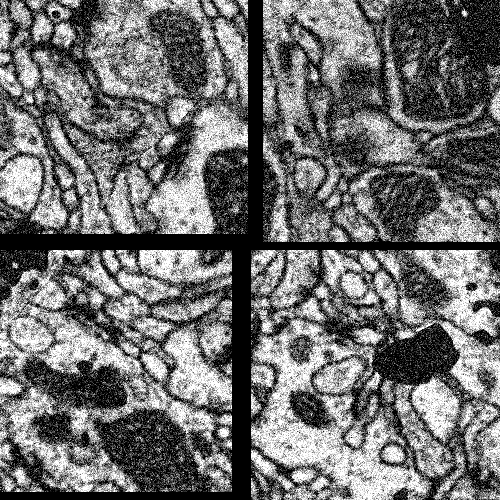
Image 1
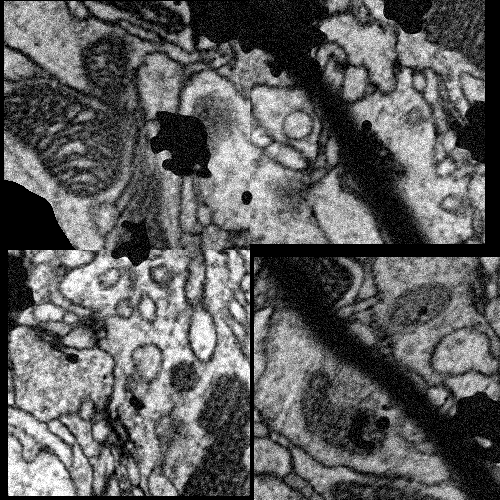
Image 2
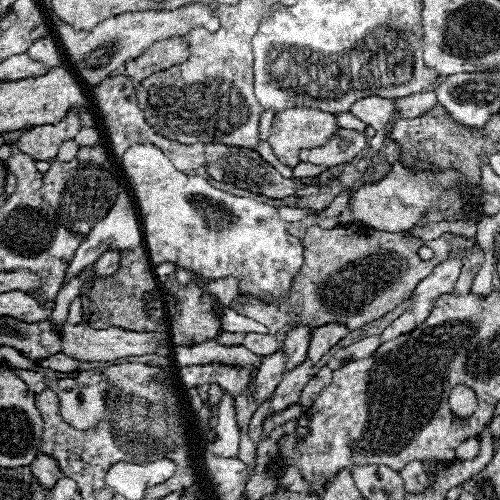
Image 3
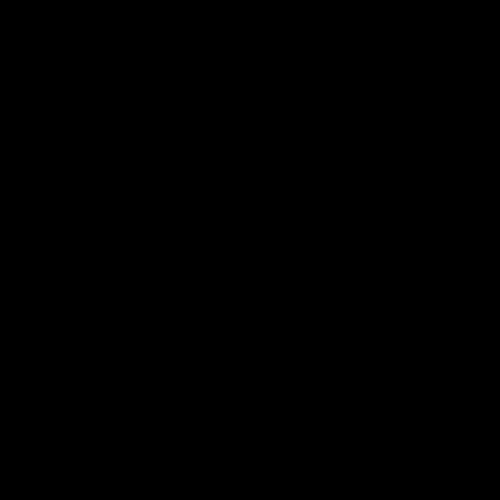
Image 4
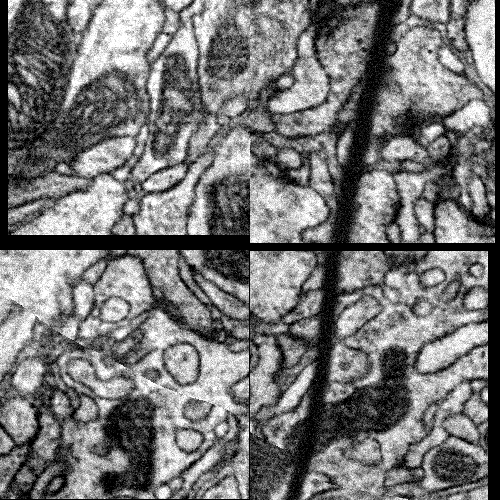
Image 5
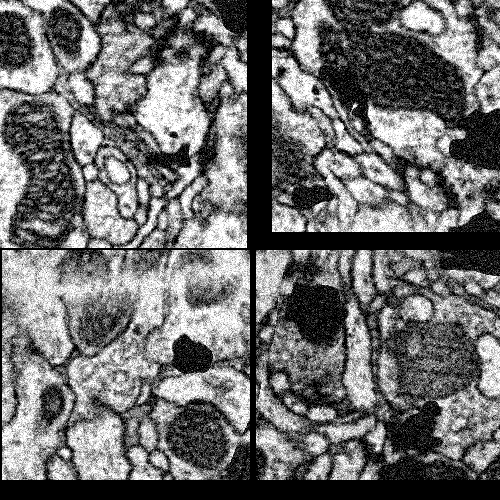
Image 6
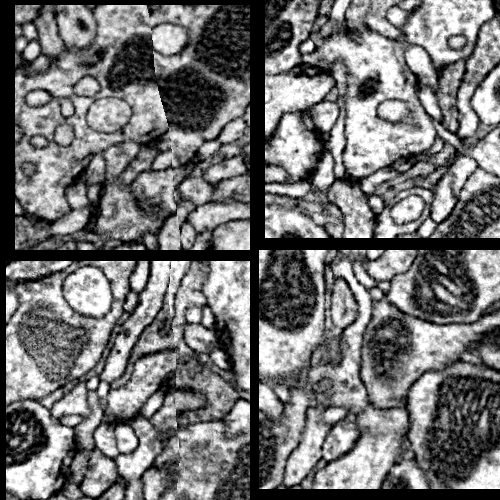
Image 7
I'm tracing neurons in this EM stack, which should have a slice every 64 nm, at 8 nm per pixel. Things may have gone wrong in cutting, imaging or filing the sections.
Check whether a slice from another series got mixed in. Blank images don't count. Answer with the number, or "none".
none

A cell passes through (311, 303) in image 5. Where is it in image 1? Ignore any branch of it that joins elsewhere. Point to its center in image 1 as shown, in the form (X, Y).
(152, 291)

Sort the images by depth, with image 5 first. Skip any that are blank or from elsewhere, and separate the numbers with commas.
5, 2, 1, 7, 6, 3

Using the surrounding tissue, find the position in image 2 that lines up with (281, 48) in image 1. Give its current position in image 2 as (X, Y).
(339, 487)

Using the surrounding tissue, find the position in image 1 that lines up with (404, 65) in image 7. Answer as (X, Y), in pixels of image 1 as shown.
(340, 430)

